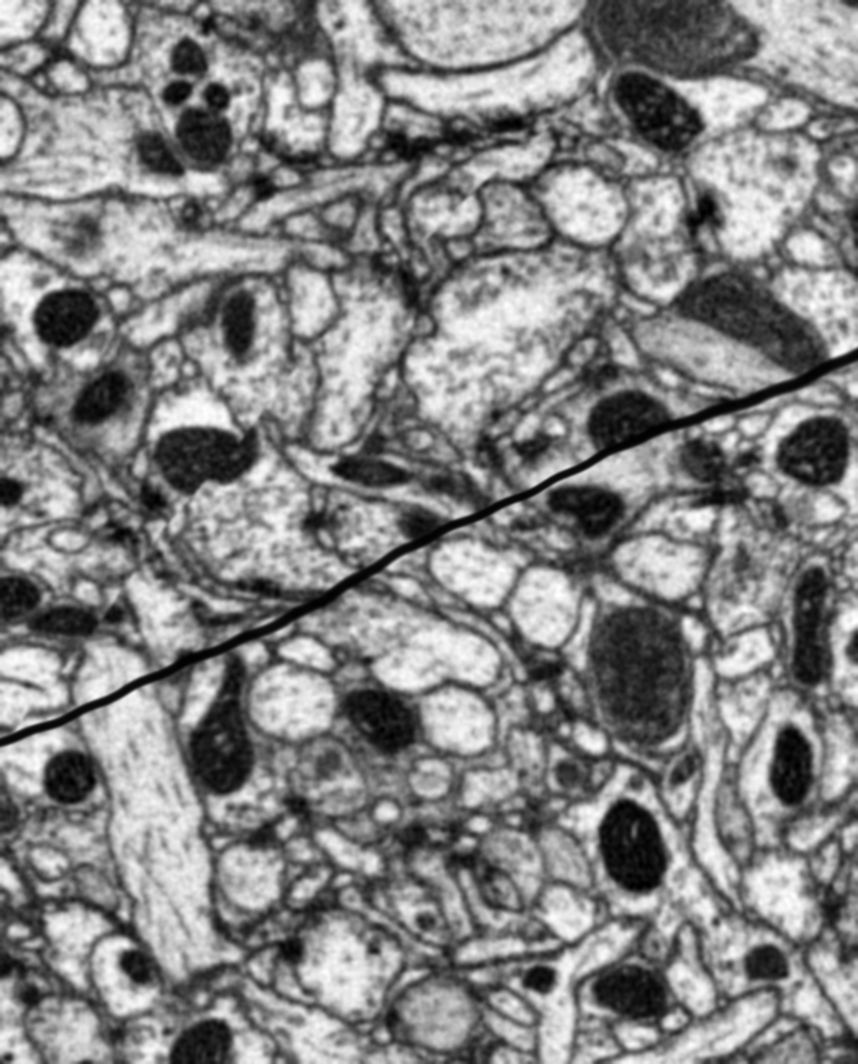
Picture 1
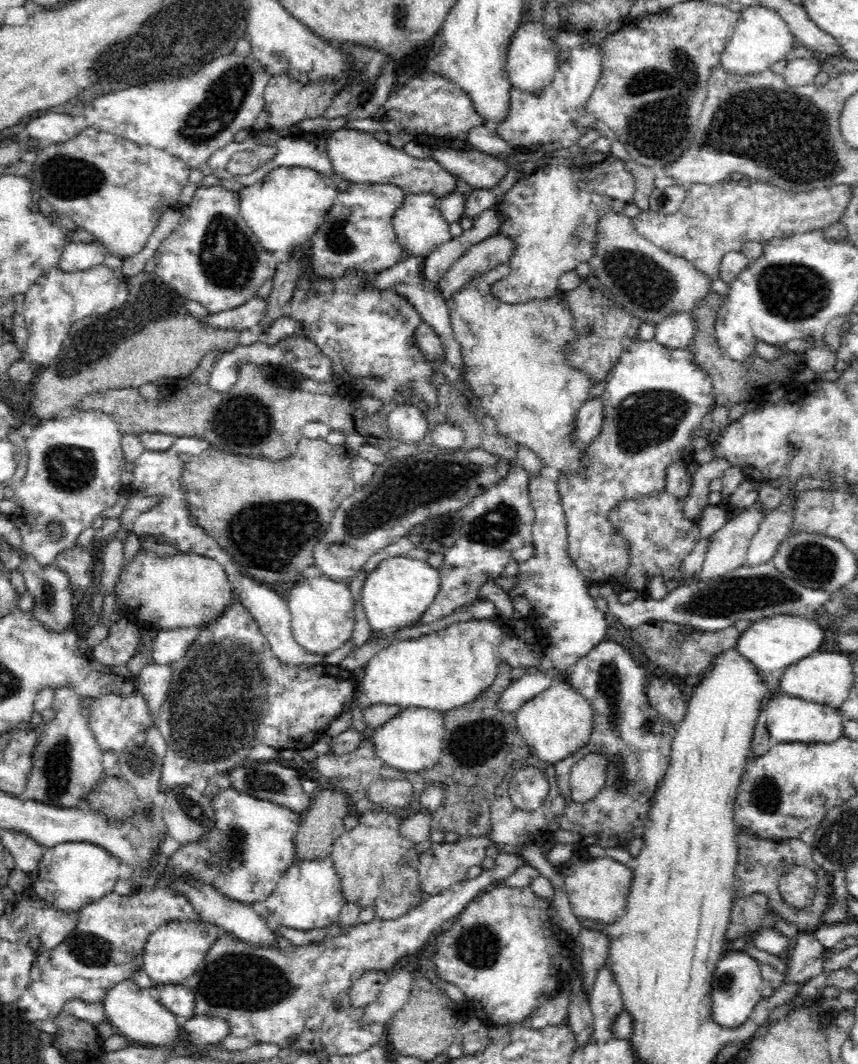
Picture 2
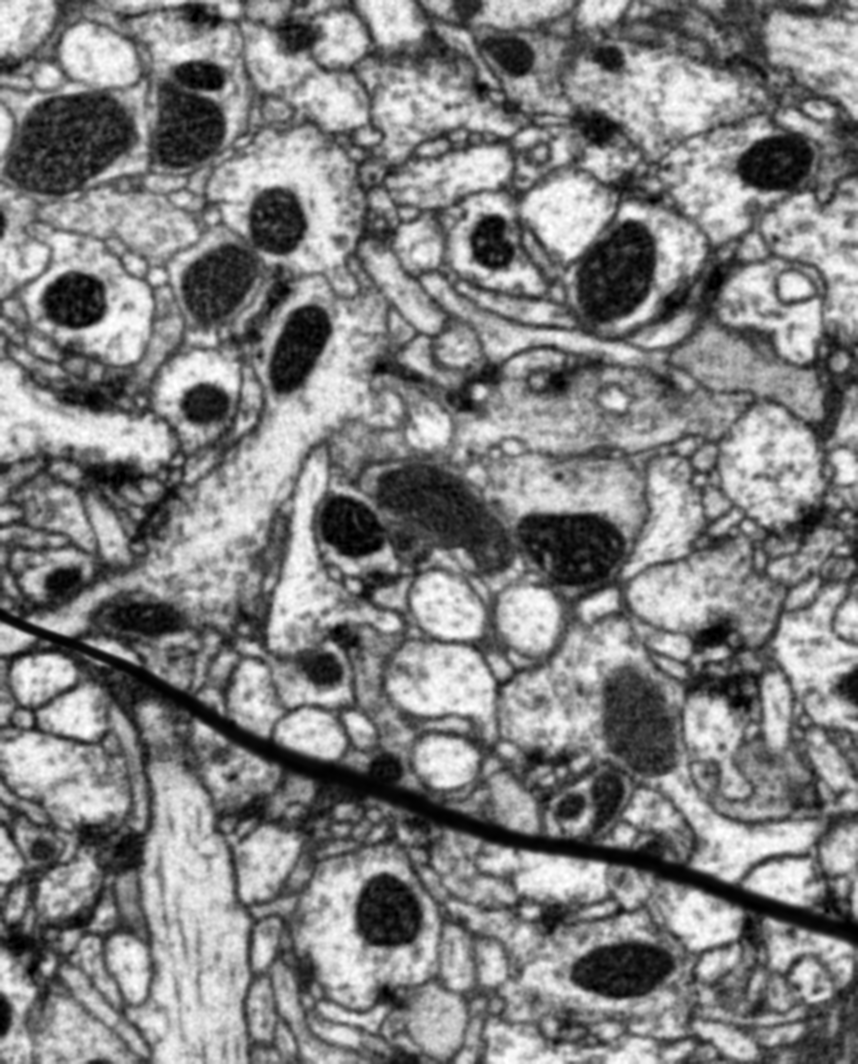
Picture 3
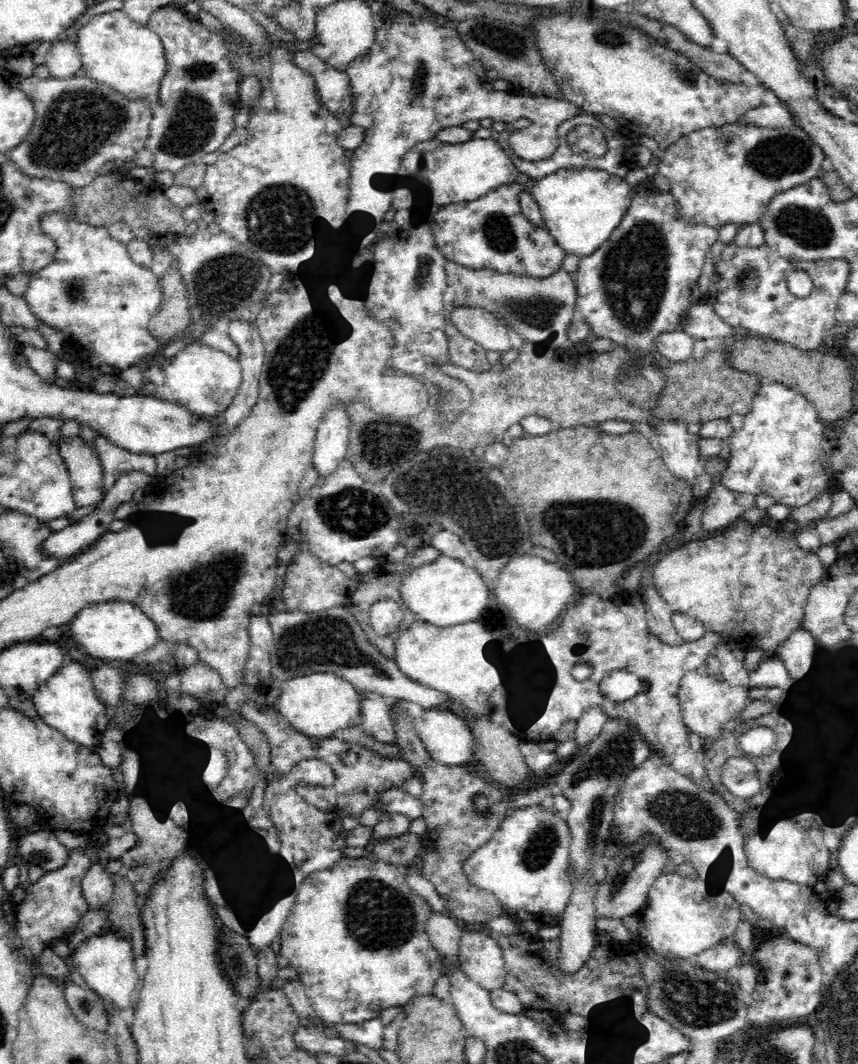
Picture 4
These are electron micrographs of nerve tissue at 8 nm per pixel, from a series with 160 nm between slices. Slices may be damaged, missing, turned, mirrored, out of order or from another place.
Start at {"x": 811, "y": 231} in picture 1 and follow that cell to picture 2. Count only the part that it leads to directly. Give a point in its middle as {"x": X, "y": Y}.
{"x": 77, "y": 257}

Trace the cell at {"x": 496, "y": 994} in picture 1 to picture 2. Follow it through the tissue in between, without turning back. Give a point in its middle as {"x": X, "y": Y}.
{"x": 365, "y": 990}

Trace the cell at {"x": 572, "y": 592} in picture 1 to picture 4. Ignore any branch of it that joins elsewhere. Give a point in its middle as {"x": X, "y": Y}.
{"x": 536, "y": 593}

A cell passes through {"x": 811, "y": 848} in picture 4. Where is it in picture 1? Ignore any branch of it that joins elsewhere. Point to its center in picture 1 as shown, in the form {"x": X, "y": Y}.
{"x": 783, "y": 889}

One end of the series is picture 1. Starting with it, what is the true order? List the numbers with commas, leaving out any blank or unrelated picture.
1, 2, 3, 4

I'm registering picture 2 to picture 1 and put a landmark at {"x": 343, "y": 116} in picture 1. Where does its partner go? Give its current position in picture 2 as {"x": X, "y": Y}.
{"x": 502, "y": 115}

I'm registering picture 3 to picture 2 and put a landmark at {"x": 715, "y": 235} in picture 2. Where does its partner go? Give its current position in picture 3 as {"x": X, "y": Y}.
{"x": 141, "y": 241}

